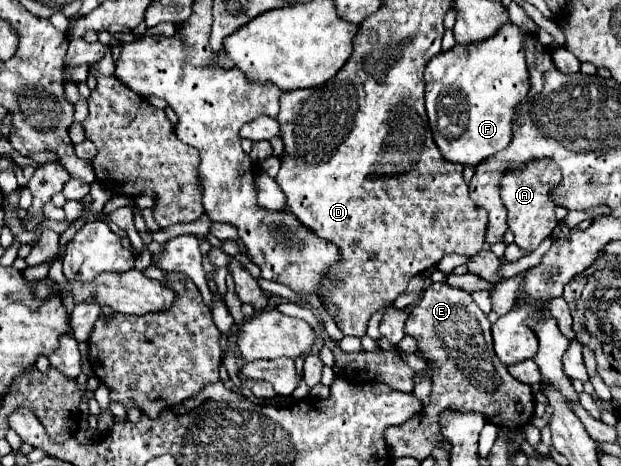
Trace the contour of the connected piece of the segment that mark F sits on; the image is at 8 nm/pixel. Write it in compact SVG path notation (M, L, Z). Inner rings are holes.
M508 23L492 39L480 45L454 45L428 63L424 75L426 111L434 141L448 161L476 167L512 141L516 105L530 91L530 73L524 57L526 35L526 29Z

